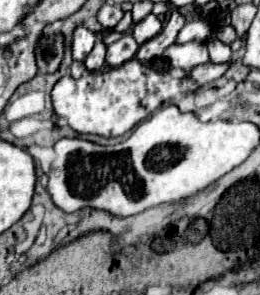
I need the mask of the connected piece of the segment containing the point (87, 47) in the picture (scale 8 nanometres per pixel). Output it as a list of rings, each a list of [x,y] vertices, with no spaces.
[[[79,25],[73,31],[73,41],[71,41],[71,55],[75,61],[85,61],[85,57],[91,53],[95,45],[95,33],[91,33],[87,27]]]

